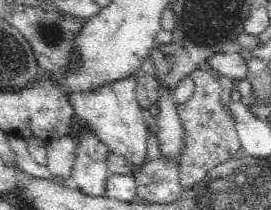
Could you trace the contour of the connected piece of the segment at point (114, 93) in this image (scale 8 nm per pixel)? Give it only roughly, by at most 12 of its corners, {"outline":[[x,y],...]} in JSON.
{"outline":[[135,74],[72,92],[75,118],[131,168],[147,125]]}

